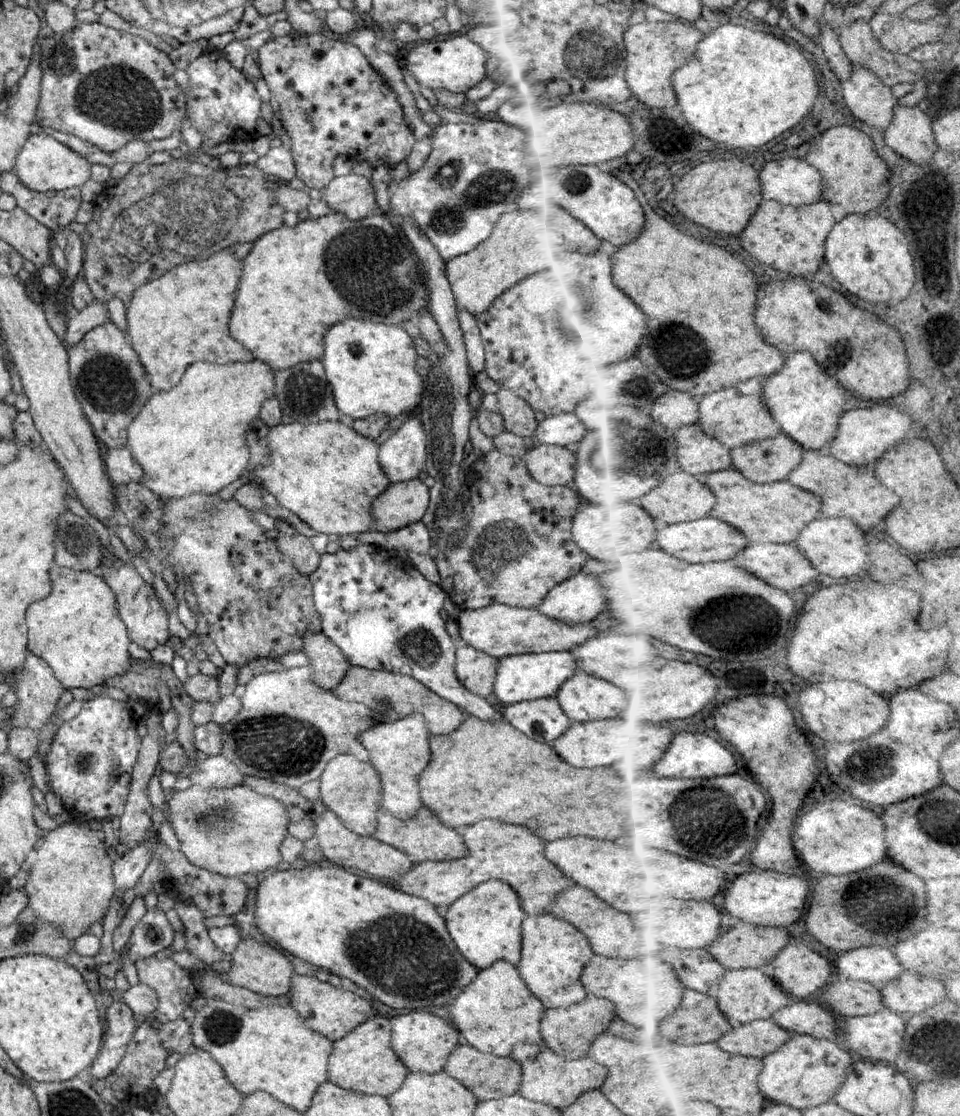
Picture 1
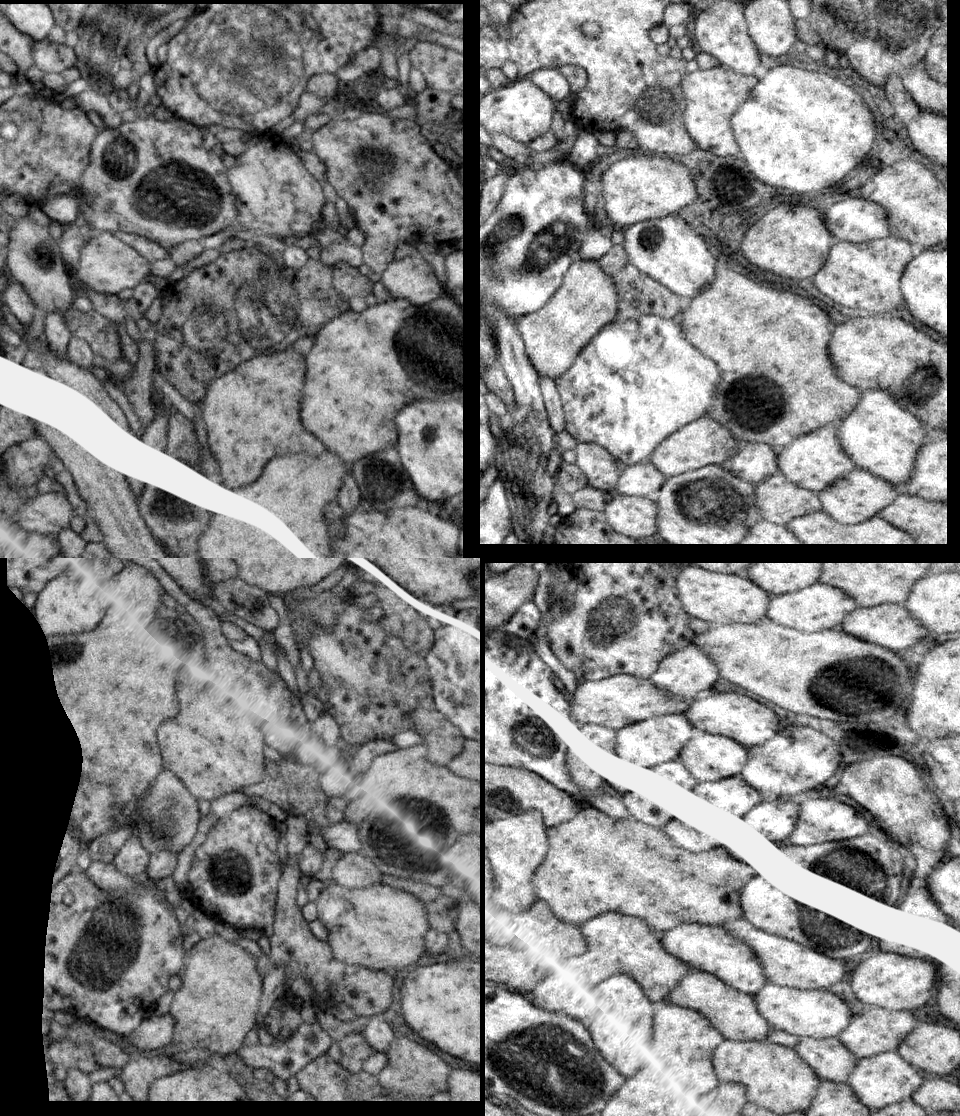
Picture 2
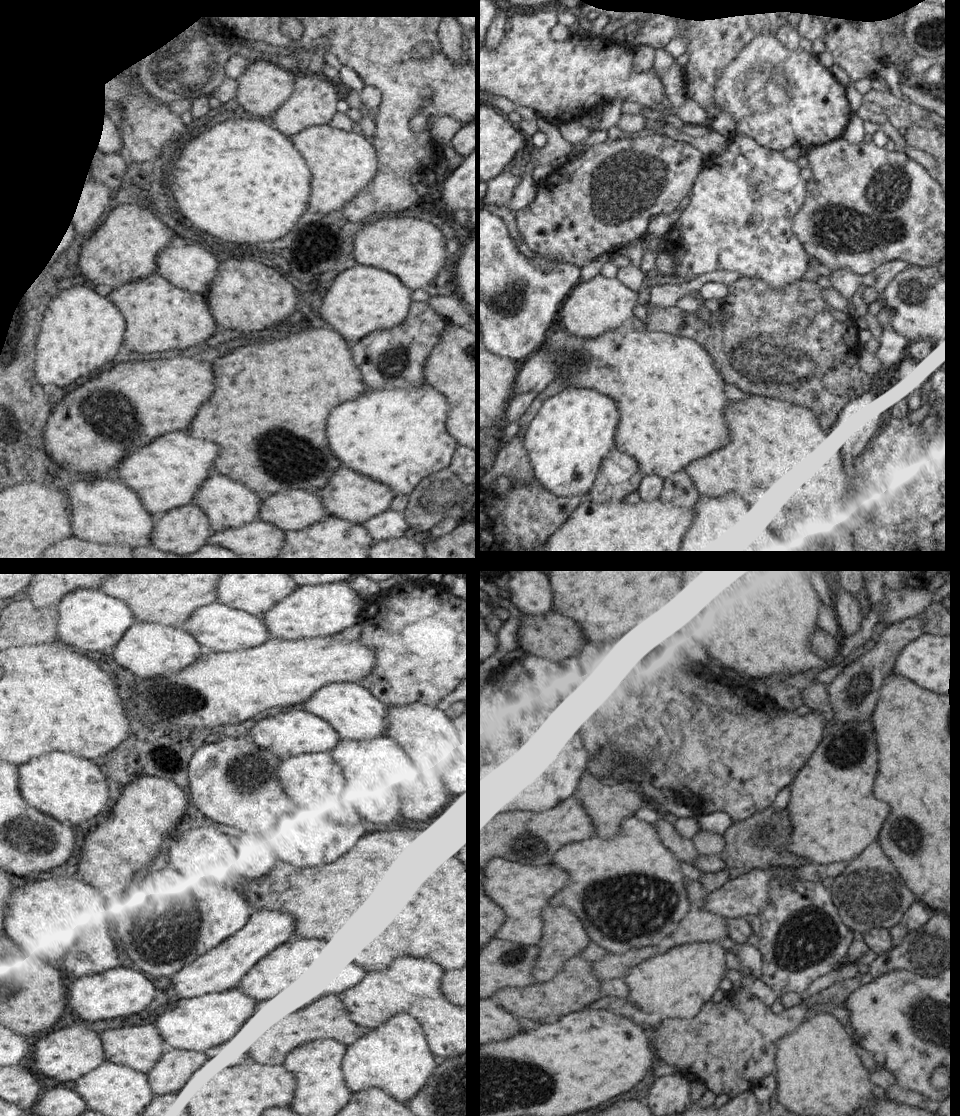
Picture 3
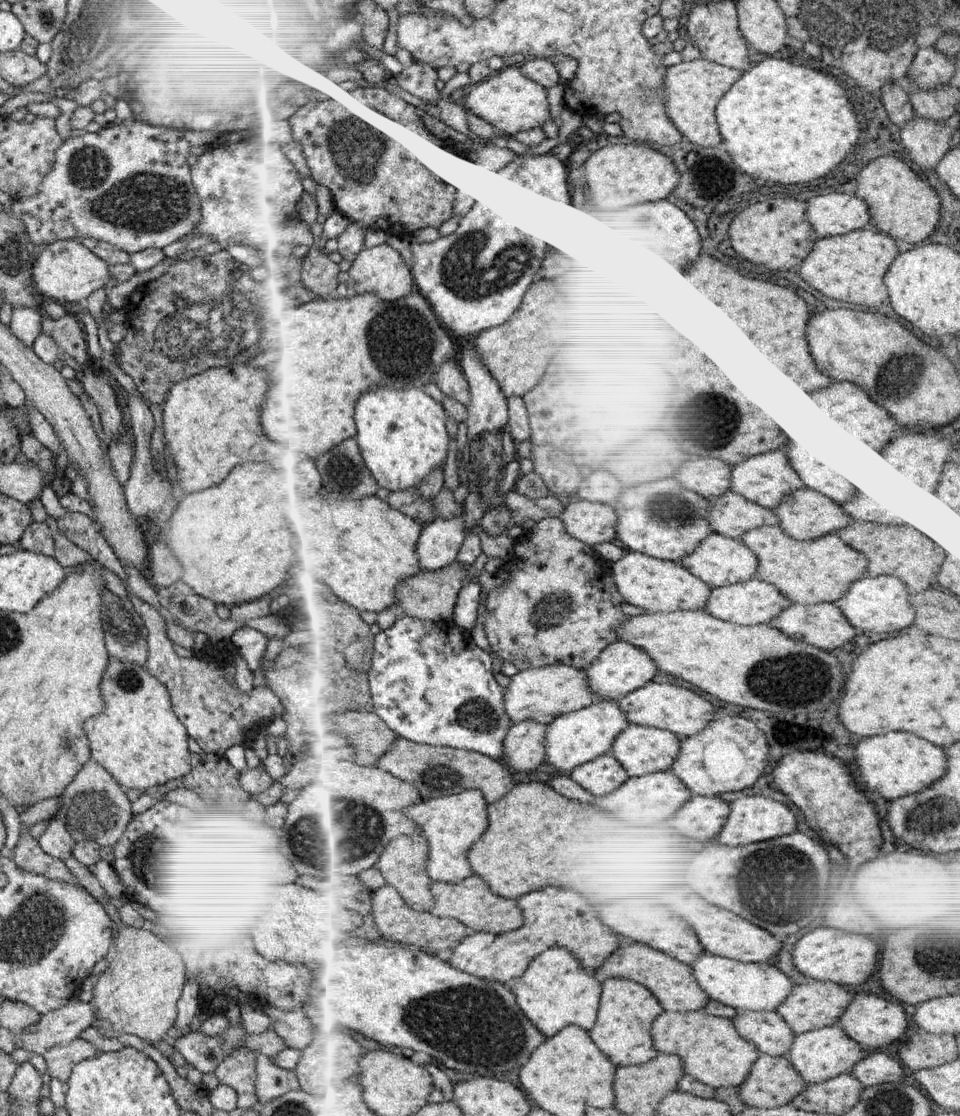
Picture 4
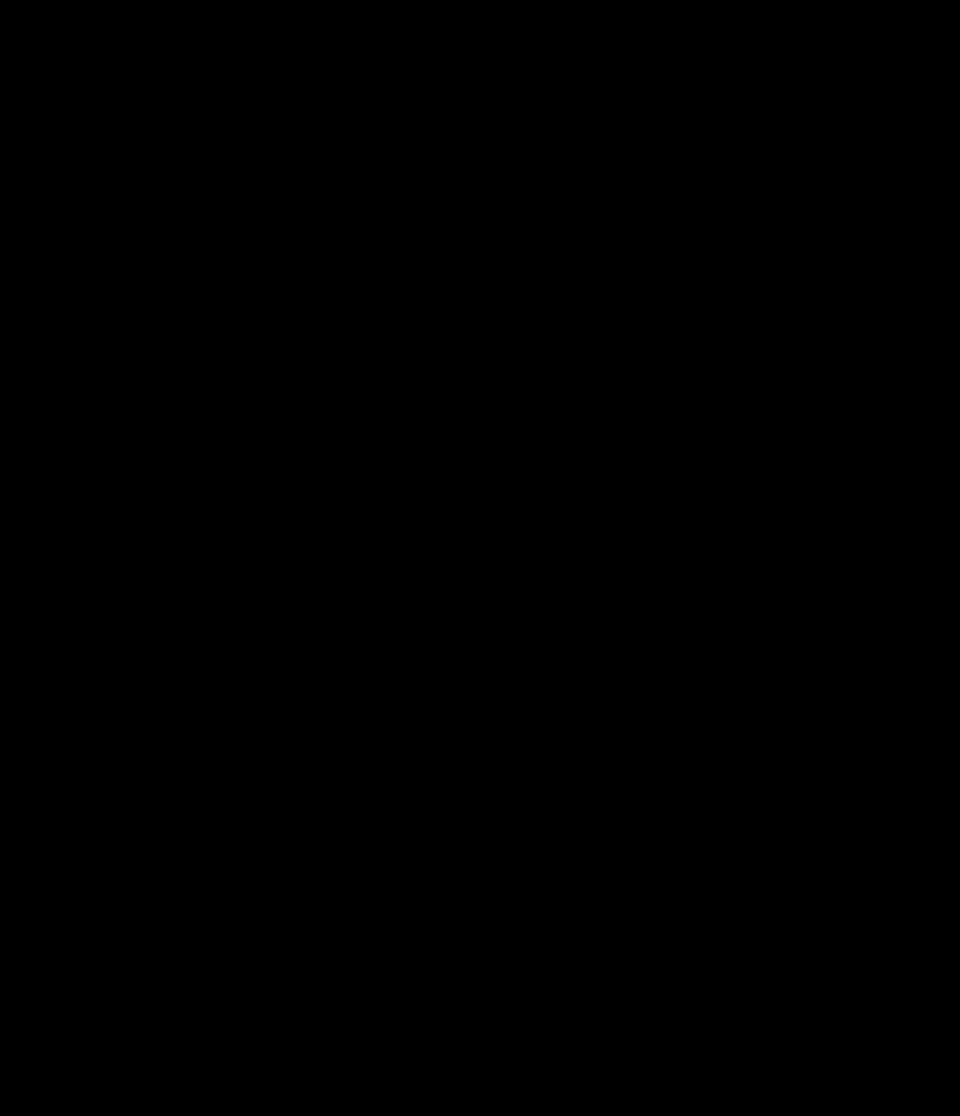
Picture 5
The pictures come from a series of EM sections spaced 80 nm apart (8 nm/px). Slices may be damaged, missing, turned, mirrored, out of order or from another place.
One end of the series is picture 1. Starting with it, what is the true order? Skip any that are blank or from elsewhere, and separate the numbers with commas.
1, 2, 4, 3

